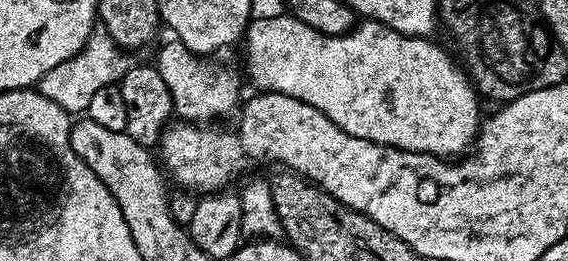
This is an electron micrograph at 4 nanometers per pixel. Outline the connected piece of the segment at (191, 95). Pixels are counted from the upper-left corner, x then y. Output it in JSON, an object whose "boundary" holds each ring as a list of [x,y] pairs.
{"boundary":[[[179,39],[169,40],[158,52],[155,65],[169,87],[174,113],[182,121],[207,124],[216,121],[215,118],[229,113],[232,109],[233,112],[240,101],[238,74],[231,68],[205,64],[204,59],[192,53]]]}

